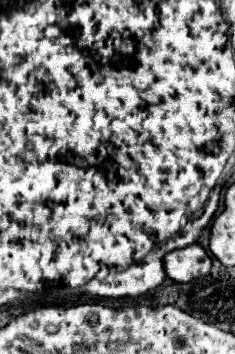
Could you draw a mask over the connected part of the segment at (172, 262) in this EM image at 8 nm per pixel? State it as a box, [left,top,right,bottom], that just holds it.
[164,244,210,282]

